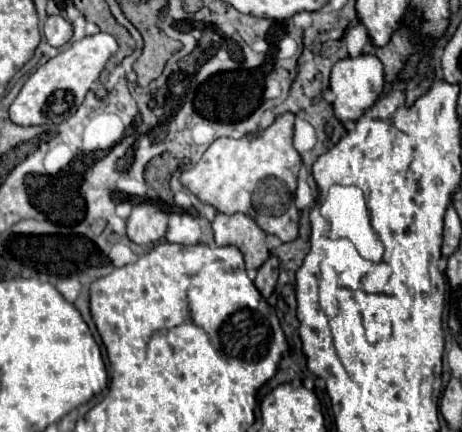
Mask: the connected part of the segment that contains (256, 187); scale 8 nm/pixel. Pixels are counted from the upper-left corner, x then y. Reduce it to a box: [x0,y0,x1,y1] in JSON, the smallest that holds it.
[181,112,301,242]

